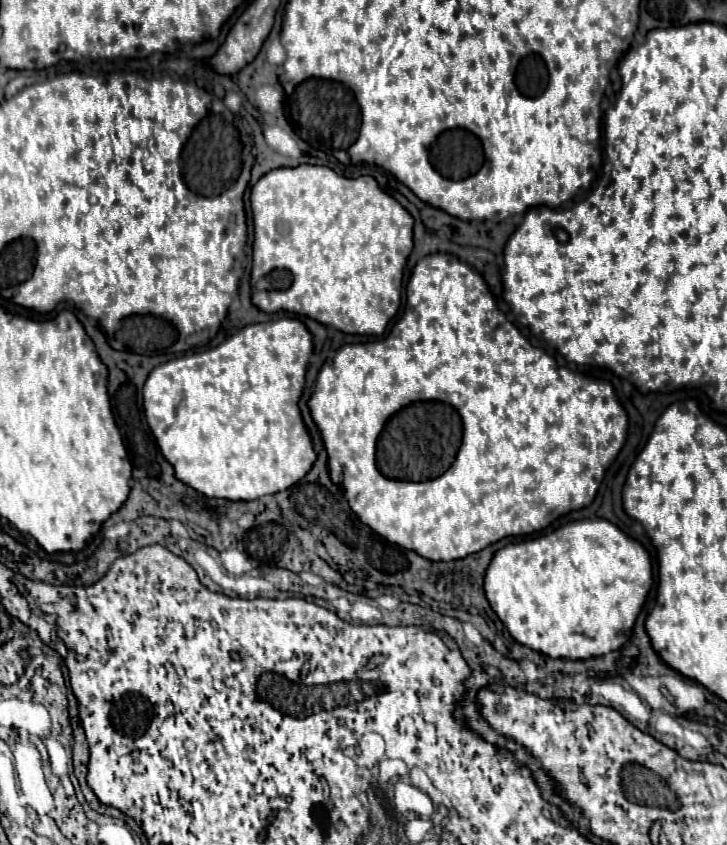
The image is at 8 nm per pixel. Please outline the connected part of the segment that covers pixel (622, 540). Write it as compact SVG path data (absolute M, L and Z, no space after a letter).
M606 519L566 523L564 527L552 531L548 535L542 535L542 537L536 537L536 539L530 539L530 541L524 541L518 545L506 545L494 553L494 557L486 569L486 577L484 577L486 599L492 607L492 611L498 615L498 619L504 623L504 627L508 629L508 633L512 635L512 639L516 643L520 643L532 651L538 651L546 657L552 657L552 659L570 659L570 661L584 661L590 657L602 657L610 651L618 651L628 641L632 625L634 625L634 621L642 609L642 603L646 601L650 587L652 587L652 565L650 565L648 551L638 541L626 537L616 525L612 525Z

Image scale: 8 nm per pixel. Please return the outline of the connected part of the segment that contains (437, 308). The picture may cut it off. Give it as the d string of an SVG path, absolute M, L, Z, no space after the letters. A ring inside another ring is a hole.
M438 253L420 259L414 267L406 287L406 309L386 339L374 341L372 345L346 345L330 363L320 369L316 389L308 399L308 409L328 453L330 479L334 479L342 487L354 515L386 541L416 551L430 561L464 559L504 537L542 531L572 509L590 505L604 477L604 469L614 461L626 441L628 427L628 415L618 403L610 383L594 381L584 375L572 373L566 367L558 367L550 355L546 355L542 349L532 347L522 337L522 333L498 311L484 279L470 265L458 261L454 255ZM530 487L532 493L526 495L526 489Z

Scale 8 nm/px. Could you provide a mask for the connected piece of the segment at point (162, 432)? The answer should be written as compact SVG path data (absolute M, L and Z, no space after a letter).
M286 317L286 319L278 319L278 321L270 321L270 323L242 327L236 335L232 335L230 339L226 339L224 343L220 343L214 349L196 351L192 355L184 355L180 359L172 359L172 361L166 361L166 363L154 367L144 383L144 415L146 415L152 435L158 439L158 449L160 449L162 457L174 467L176 479L190 485L192 489L196 489L198 493L202 493L206 497L220 497L220 499L230 499L230 501L260 499L264 495L284 491L290 485L294 485L296 481L300 481L310 471L310 467L316 459L312 441L306 433L306 427L304 427L304 423L300 419L300 411L298 411L298 399L304 389L304 375L306 375L306 363L310 359L310 353L312 353L312 335L308 333L308 329L298 319Z

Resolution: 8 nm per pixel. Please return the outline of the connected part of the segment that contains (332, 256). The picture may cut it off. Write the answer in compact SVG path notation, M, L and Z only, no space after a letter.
M298 165L266 173L250 191L254 219L252 303L264 313L302 313L350 335L382 335L400 307L402 273L412 251L412 217L372 177L346 179L328 167Z

